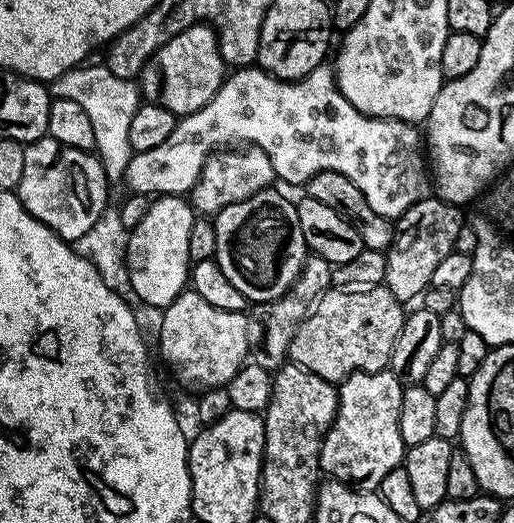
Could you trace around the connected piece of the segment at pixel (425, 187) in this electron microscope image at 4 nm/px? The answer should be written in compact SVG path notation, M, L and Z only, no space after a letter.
M259 66L236 69L226 75L207 106L178 119L167 142L154 146L152 150L134 152L123 177L124 183L129 183L130 193L144 194L150 198L185 196L192 193L205 159L226 146L236 145L233 144L236 140L241 143L238 145L263 150L263 154L271 158L273 174L278 181L286 180L289 184L304 186L312 176L323 170L335 170L335 174L351 178L351 182L363 190L363 198L367 198L375 214L396 218L415 206L415 202L426 199L431 192L431 172L427 167L422 129L402 120L384 120L355 110L355 106L351 106L351 102L347 102L347 98L343 98L337 89L334 69L329 66L311 70L311 74L302 80L280 80Z

